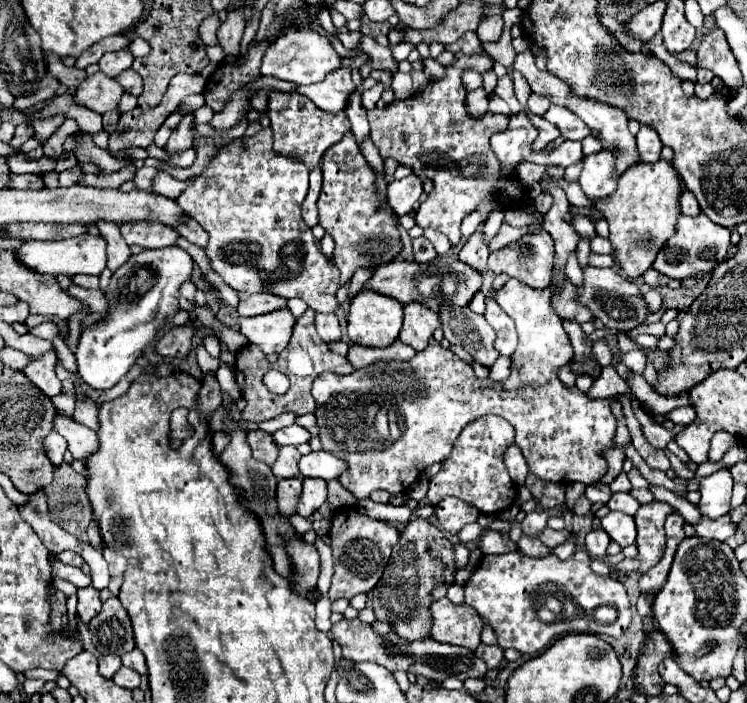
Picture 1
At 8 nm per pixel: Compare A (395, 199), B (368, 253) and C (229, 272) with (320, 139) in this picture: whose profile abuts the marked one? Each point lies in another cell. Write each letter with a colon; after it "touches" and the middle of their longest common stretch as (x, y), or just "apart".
A: apart
B: touches (333, 145)
C: touches (285, 155)

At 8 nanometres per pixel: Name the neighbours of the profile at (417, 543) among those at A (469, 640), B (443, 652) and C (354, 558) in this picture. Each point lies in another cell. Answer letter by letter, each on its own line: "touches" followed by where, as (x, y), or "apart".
A: touches (430, 614)
B: touches (408, 639)
C: touches (387, 562)

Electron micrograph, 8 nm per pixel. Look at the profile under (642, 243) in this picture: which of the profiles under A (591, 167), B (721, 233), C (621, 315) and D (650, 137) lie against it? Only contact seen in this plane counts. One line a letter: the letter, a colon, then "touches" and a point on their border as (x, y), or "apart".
A: touches (608, 195)
B: touches (667, 240)
C: touches (622, 274)
D: touches (651, 162)

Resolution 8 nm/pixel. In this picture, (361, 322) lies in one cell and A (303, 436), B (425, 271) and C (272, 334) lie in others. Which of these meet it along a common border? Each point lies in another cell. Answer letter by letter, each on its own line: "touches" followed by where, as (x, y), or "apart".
A: apart
B: touches (384, 294)
C: apart

